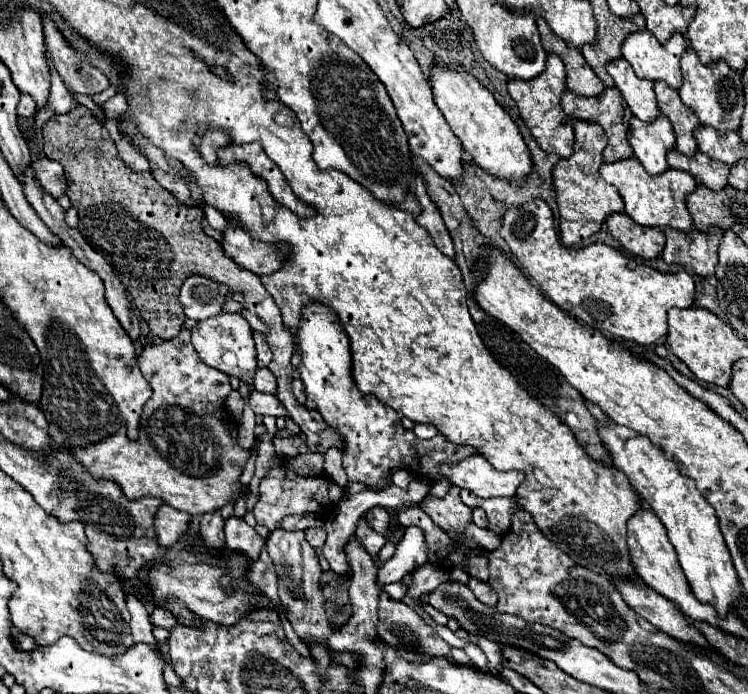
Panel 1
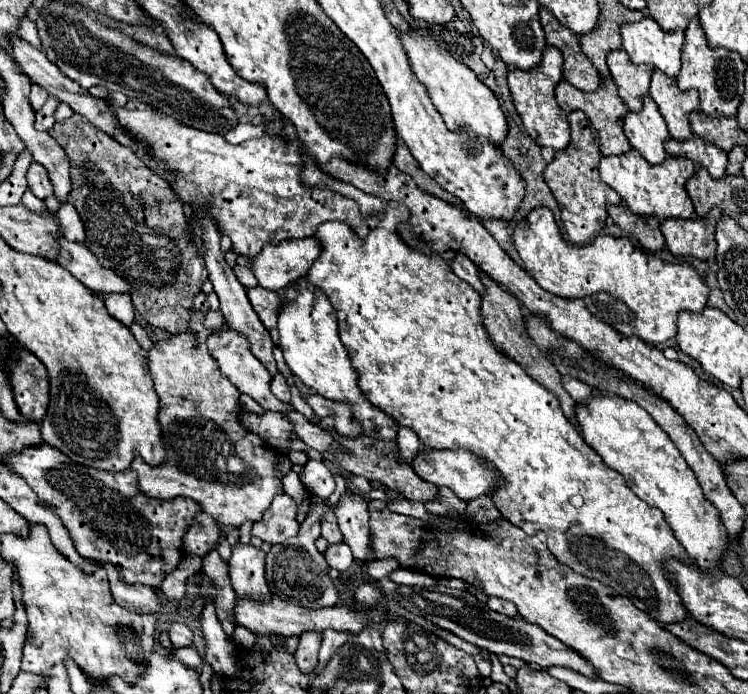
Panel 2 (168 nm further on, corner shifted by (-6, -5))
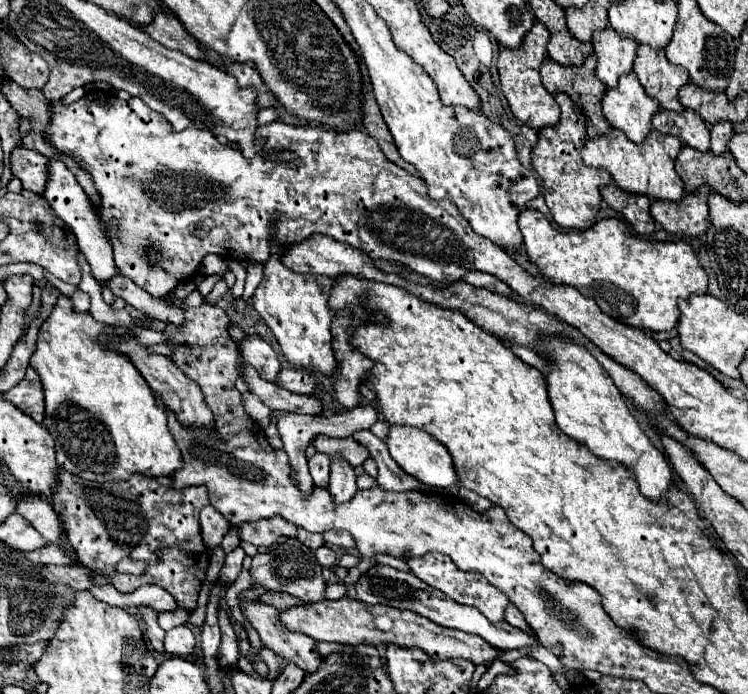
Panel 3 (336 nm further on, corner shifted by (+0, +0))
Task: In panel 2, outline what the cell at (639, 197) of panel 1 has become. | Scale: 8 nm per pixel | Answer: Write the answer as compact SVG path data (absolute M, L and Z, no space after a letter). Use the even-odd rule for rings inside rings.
M630 149L622 155L602 157L598 173L638 215L656 215L658 219L690 219L694 215L694 205L686 193L686 181L696 173L696 167L686 157L666 157L666 161L658 165L650 165L636 149Z

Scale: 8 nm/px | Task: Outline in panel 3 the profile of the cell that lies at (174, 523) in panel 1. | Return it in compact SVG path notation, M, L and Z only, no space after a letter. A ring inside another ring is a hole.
M206 506L202 512L200 512L200 532L202 532L202 540L208 548L214 548L222 542L224 534L228 532L228 522L222 520L222 516L212 508L212 506Z

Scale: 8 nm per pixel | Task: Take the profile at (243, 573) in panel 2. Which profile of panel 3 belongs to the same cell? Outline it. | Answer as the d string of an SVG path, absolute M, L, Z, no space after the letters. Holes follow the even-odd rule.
M258 598L242 600L242 612L258 632L262 644L272 652L296 662L304 672L314 672L320 666L316 652L316 640L302 632L286 630L278 620L278 610L270 604L262 604Z

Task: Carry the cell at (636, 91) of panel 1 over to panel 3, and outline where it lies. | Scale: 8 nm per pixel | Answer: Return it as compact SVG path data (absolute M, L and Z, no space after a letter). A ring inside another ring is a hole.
M606 28L602 32L594 32L592 46L598 56L596 76L608 88L616 88L620 76L632 72L638 44L634 44L634 40L620 38L612 28Z

